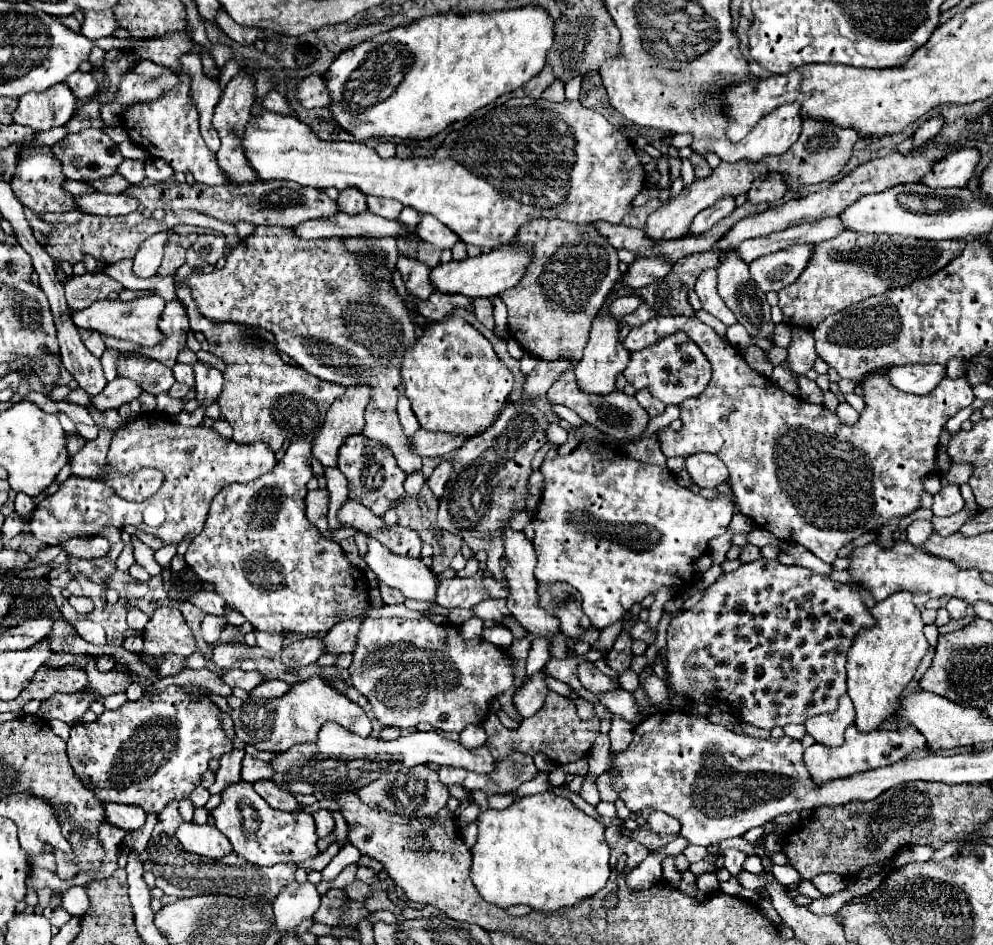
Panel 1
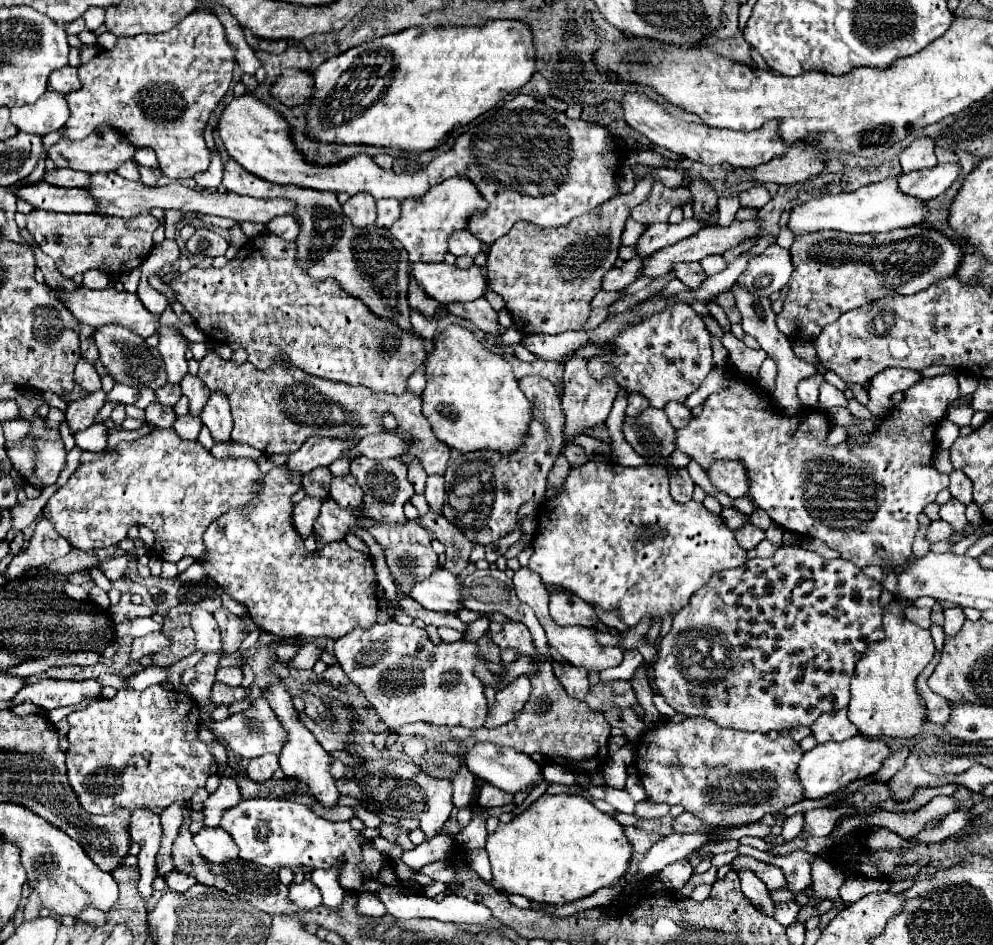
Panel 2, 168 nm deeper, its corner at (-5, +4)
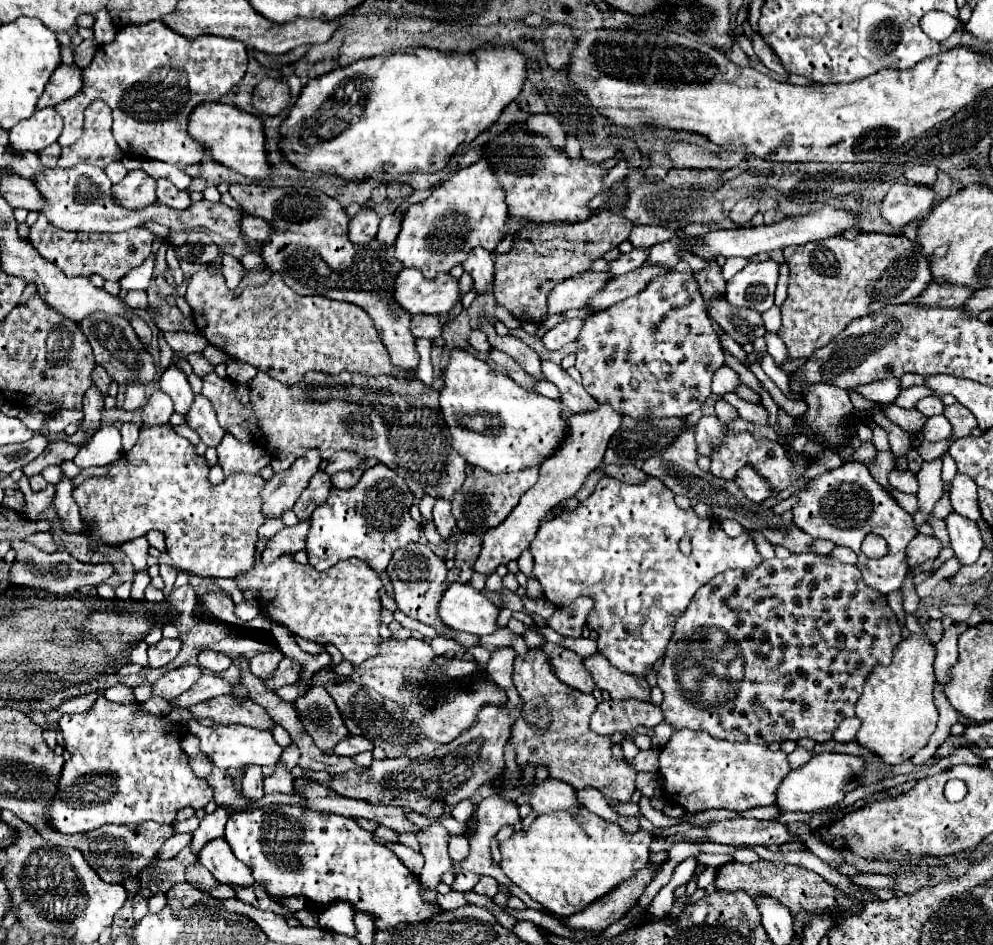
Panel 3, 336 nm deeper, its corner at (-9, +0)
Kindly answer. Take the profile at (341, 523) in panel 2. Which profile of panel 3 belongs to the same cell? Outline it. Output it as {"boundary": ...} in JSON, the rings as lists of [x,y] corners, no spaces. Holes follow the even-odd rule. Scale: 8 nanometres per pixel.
{"boundary":[[[384,464],[364,472],[358,484],[350,490],[330,488],[328,500],[320,504],[310,518],[310,530],[306,536],[308,564],[314,570],[324,572],[338,560],[360,558],[376,574],[384,574],[398,548],[420,540],[420,530],[416,528],[418,522],[410,516],[412,502],[414,496],[404,480]]]}

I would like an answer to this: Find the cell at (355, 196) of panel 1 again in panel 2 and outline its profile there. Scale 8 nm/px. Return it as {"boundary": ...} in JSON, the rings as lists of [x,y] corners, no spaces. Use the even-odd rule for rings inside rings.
{"boundary":[[[358,192],[350,196],[350,200],[342,206],[342,210],[352,220],[352,224],[360,228],[374,224],[376,220],[376,200],[368,196],[368,192]]]}

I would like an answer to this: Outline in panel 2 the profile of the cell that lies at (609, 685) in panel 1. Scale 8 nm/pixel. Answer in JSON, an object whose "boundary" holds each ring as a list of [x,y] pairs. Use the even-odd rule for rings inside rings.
{"boundary":[[[612,680],[612,682],[598,682],[590,688],[586,702],[592,710],[604,712],[612,706],[632,708],[636,704],[636,694],[628,680]]]}

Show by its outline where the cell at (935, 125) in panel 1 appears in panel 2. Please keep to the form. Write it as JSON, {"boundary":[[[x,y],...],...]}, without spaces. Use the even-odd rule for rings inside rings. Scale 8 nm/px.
{"boundary":[[[916,138],[908,148],[902,150],[900,164],[902,164],[904,172],[924,170],[924,168],[936,166],[934,140],[930,140],[930,138]]]}

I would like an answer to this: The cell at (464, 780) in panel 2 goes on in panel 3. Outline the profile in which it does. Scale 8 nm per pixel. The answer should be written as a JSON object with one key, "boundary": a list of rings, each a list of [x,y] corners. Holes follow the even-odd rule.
{"boundary":[[[470,800],[460,802],[460,804],[454,808],[452,816],[454,816],[458,822],[468,822],[468,820],[474,816],[474,804],[472,804]]]}

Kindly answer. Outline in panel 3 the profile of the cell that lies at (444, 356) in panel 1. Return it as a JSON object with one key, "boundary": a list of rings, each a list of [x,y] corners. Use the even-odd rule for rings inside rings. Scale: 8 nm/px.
{"boundary":[[[454,350],[444,372],[444,388],[440,392],[440,406],[444,412],[444,420],[454,438],[454,448],[460,456],[466,458],[468,464],[488,470],[492,474],[498,472],[516,472],[530,466],[542,464],[550,458],[568,436],[568,420],[564,418],[564,408],[558,400],[550,400],[536,392],[524,390],[510,376],[492,370],[486,362],[476,360],[472,354],[464,350]]]}

